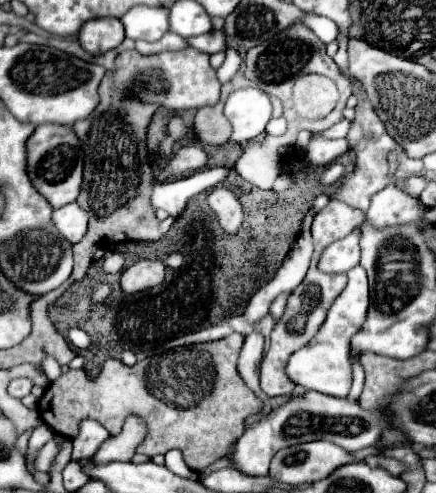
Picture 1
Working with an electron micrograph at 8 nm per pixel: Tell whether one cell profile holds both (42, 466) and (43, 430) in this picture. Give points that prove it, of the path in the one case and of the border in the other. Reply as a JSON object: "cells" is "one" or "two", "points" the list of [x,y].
{"cells":"two","points":[[34,471],[34,466],[32,465],[32,459],[34,458],[34,455],[45,444],[47,444],[49,440],[54,439]]}

